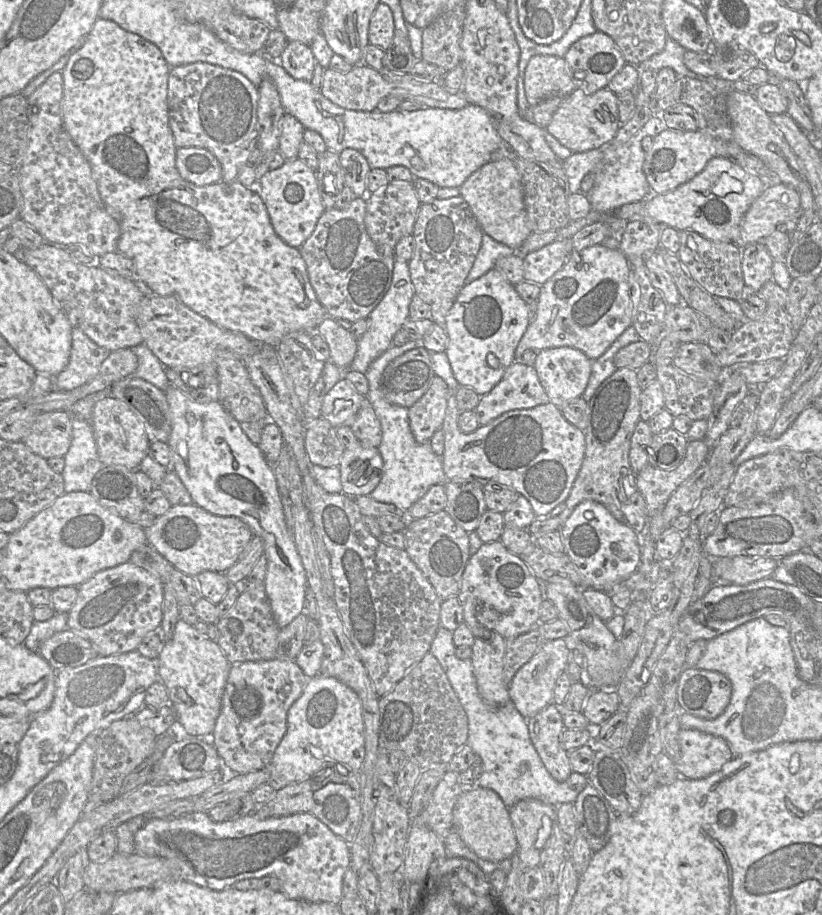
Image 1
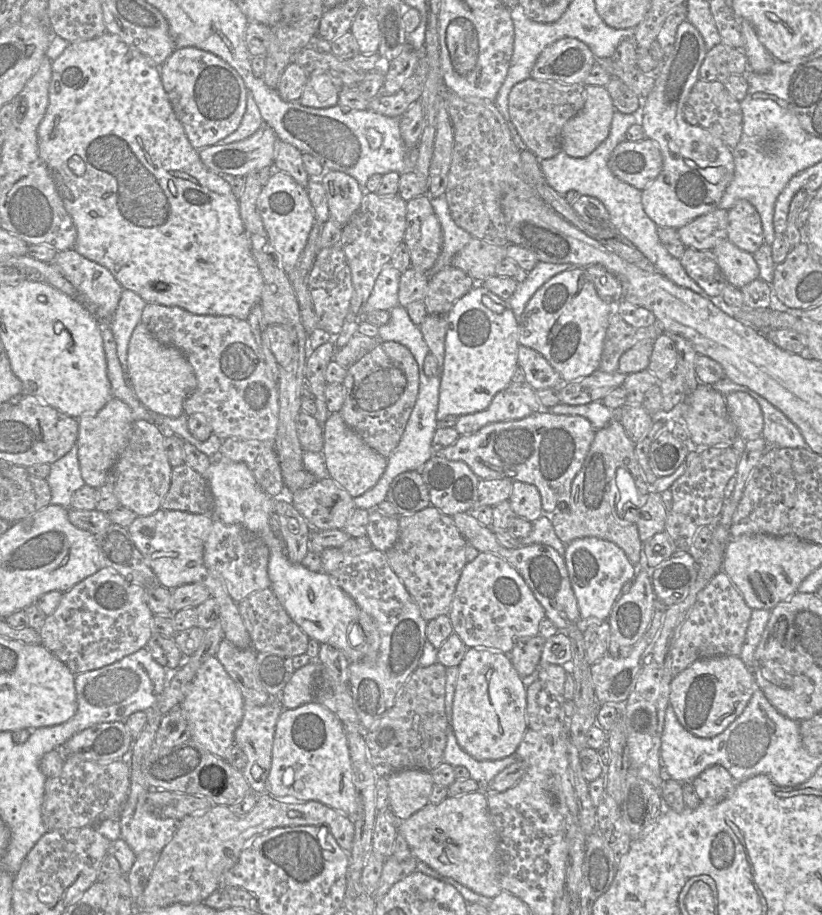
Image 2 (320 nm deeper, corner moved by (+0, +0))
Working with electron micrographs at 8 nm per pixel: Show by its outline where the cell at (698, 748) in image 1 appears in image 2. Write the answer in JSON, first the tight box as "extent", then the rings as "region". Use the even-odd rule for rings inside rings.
{"extent":[692,765,737,805],"region":[[[712,765],[692,780],[692,785],[702,804],[715,805],[729,798],[737,782],[721,765]]]}

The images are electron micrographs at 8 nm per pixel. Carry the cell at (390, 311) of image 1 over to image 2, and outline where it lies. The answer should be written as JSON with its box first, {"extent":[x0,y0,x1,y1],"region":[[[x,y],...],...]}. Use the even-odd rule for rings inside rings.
{"extent":[363,263,402,315],"region":[[[390,263],[383,267],[363,309],[363,315],[376,310],[390,311],[399,305],[398,291],[402,273]]]}

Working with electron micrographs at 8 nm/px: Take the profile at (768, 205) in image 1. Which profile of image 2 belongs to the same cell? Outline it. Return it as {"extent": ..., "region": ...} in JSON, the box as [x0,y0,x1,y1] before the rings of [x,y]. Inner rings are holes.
{"extent":[677,209,728,250],"region":[[[715,209],[697,217],[685,226],[677,229],[685,247],[696,250],[713,250],[727,239],[728,210]]]}

